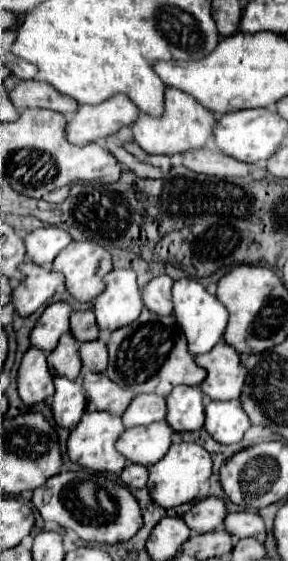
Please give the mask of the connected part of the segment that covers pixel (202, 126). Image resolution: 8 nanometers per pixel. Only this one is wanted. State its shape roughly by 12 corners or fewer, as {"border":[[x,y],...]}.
{"border":[[166,87],[160,117],[140,113],[134,141],[174,155],[212,139],[214,115]]}

